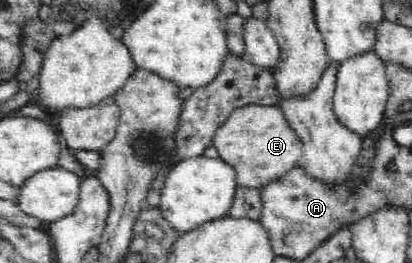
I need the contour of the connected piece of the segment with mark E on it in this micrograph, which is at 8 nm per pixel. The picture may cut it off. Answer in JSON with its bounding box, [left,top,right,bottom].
[213,105,303,189]

